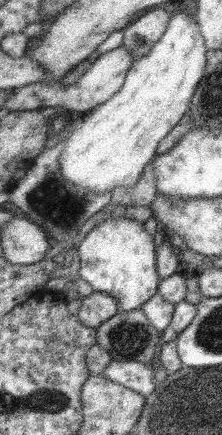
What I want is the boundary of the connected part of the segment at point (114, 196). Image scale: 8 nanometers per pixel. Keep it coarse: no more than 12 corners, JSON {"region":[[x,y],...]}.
{"region":[[152,162],[134,186],[111,190],[111,202],[149,205],[155,197]]}

